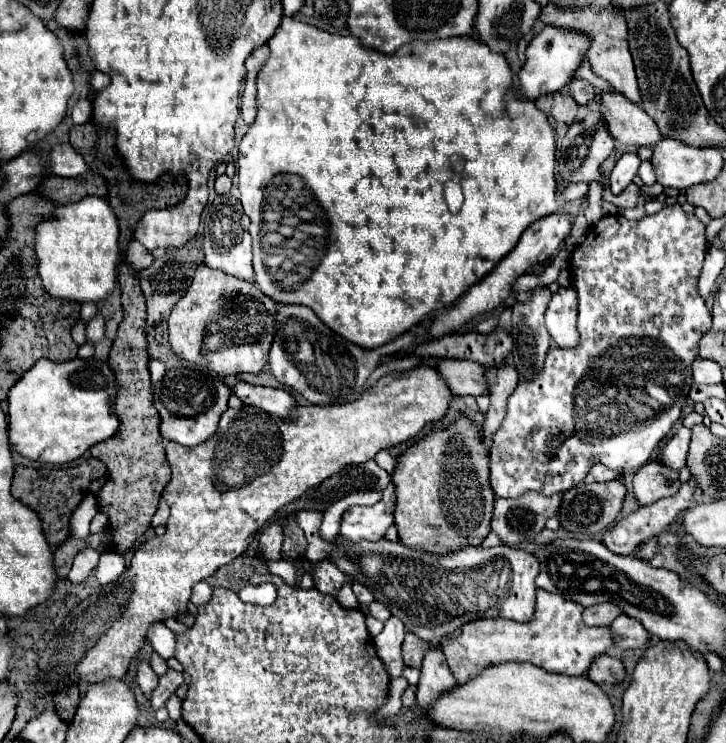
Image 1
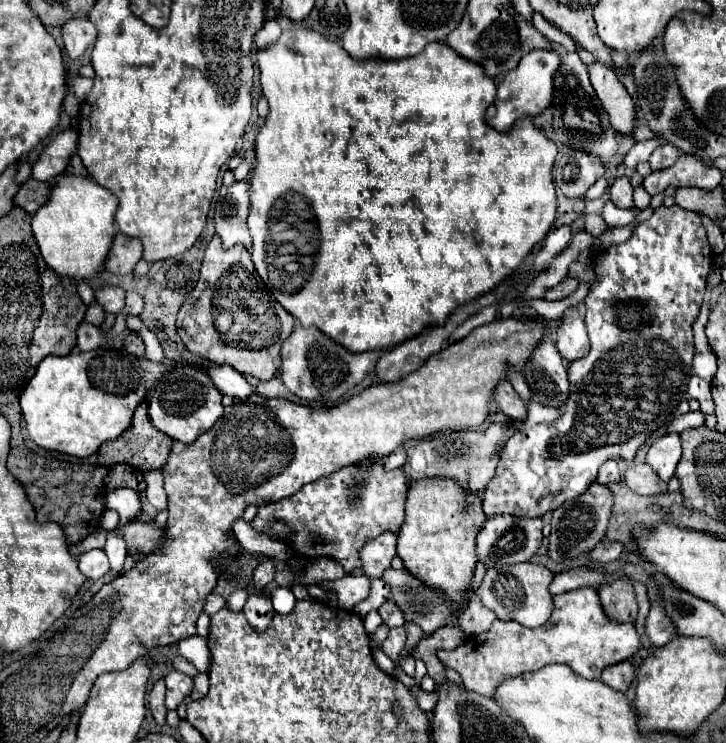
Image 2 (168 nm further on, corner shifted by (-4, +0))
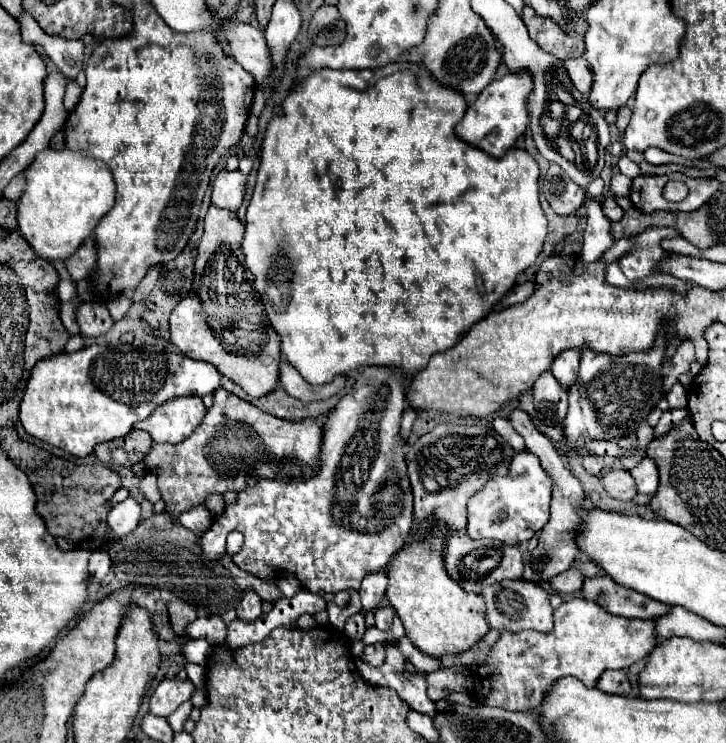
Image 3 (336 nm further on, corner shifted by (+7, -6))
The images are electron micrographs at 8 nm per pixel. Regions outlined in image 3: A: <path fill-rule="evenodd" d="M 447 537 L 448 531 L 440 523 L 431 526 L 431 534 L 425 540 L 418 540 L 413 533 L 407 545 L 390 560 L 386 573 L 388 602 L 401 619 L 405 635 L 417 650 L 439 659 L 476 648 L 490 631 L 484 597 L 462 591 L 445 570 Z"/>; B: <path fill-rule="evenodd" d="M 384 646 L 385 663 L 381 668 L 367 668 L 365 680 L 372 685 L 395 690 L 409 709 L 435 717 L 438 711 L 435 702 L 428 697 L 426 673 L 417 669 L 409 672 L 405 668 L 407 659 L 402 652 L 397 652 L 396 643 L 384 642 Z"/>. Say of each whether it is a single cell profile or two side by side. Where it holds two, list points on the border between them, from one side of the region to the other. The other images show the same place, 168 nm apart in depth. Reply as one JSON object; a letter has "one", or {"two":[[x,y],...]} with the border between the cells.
{"A":"one","B":"one"}

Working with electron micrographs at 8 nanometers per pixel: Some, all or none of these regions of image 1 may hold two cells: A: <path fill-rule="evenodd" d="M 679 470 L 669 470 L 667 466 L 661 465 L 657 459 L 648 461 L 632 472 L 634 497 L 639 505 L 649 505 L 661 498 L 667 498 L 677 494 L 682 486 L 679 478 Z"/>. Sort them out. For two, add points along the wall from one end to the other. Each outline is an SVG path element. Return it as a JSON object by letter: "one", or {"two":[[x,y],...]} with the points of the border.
{"A":"one"}

